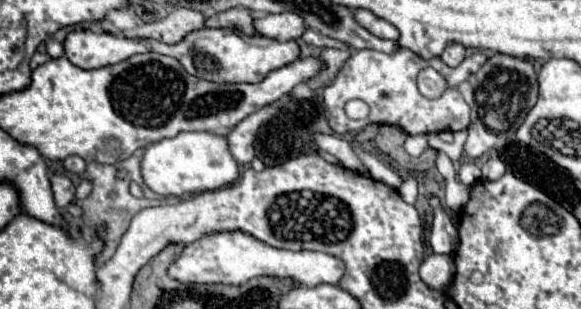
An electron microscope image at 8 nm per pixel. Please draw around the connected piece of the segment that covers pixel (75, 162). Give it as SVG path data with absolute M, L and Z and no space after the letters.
M69 156L69 158L65 158L63 166L65 166L69 172L75 172L75 174L83 174L83 172L85 172L85 160L79 158L79 156Z

